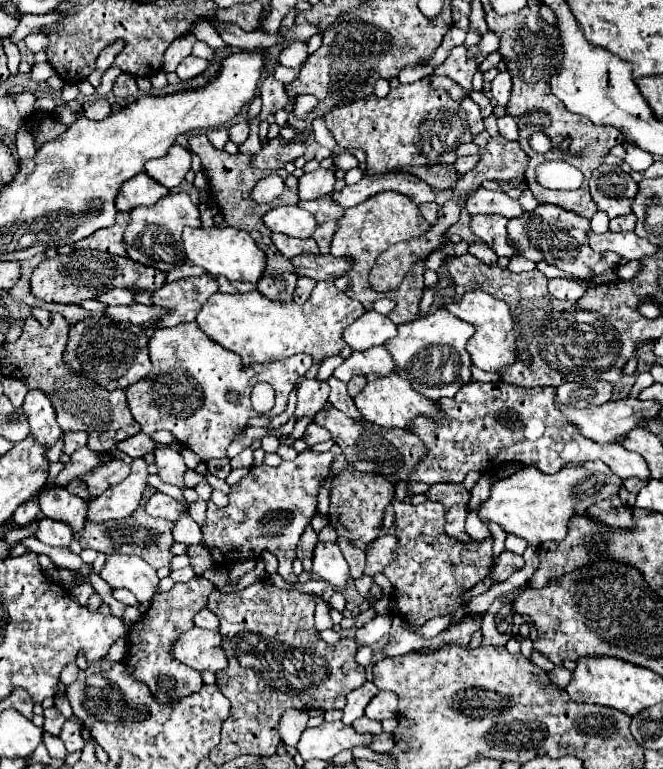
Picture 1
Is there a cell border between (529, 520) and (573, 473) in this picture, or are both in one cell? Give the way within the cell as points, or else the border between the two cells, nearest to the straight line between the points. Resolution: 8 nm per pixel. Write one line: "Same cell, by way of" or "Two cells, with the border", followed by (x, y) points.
Same cell, by way of (555, 495)

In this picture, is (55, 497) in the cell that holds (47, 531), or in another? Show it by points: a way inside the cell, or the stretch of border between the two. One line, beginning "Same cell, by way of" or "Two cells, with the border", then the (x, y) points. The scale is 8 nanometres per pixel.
Two cells, with the border (43, 517), (52, 519), (53, 521), (65, 522), (65, 525), (68, 525), (69, 529), (72, 529), (73, 535), (75, 535), (76, 538)

